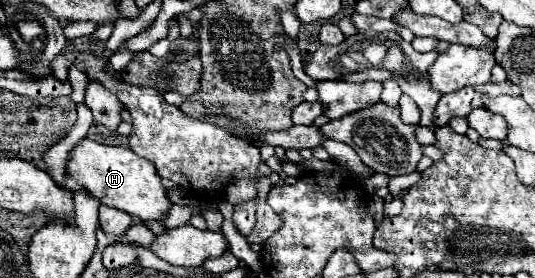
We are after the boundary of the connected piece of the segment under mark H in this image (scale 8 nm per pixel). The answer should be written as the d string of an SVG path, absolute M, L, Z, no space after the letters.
M82 139L72 149L72 159L68 161L70 175L104 205L120 209L142 221L162 221L168 217L172 207L166 187L160 183L160 177L152 161L138 157L132 149L100 145L90 139Z

